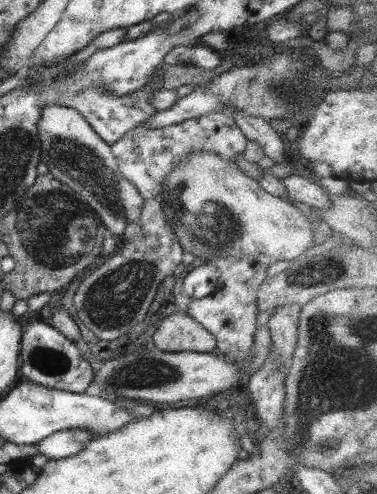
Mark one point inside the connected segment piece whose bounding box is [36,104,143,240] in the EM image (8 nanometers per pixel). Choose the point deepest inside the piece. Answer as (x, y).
(74, 155)

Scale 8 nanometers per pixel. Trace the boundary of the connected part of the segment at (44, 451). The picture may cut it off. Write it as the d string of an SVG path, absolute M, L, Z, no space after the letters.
M61 430L33 443L37 454L49 458L48 460L60 459L77 453L86 446L93 434L89 430Z

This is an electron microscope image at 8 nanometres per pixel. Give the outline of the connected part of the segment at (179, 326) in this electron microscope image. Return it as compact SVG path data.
M174 312L161 321L153 333L153 345L160 352L209 353L216 349L213 336L185 313Z

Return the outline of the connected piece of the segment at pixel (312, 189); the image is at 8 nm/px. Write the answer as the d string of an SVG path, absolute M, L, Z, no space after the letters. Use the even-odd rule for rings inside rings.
M290 175L281 179L285 184L287 196L294 202L301 202L315 209L325 209L331 198L319 185L311 181L307 176Z

